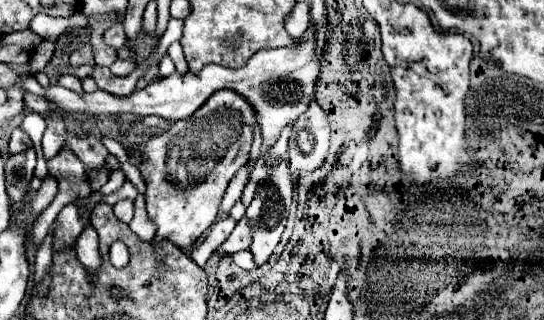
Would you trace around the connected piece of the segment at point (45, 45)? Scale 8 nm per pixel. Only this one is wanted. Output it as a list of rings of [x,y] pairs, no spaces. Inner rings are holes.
[[[42,40],[42,44],[36,48],[36,52],[32,54],[32,70],[30,74],[36,74],[40,70],[44,70],[46,62],[52,58],[54,54],[54,48],[56,48],[56,42],[52,40]]]

